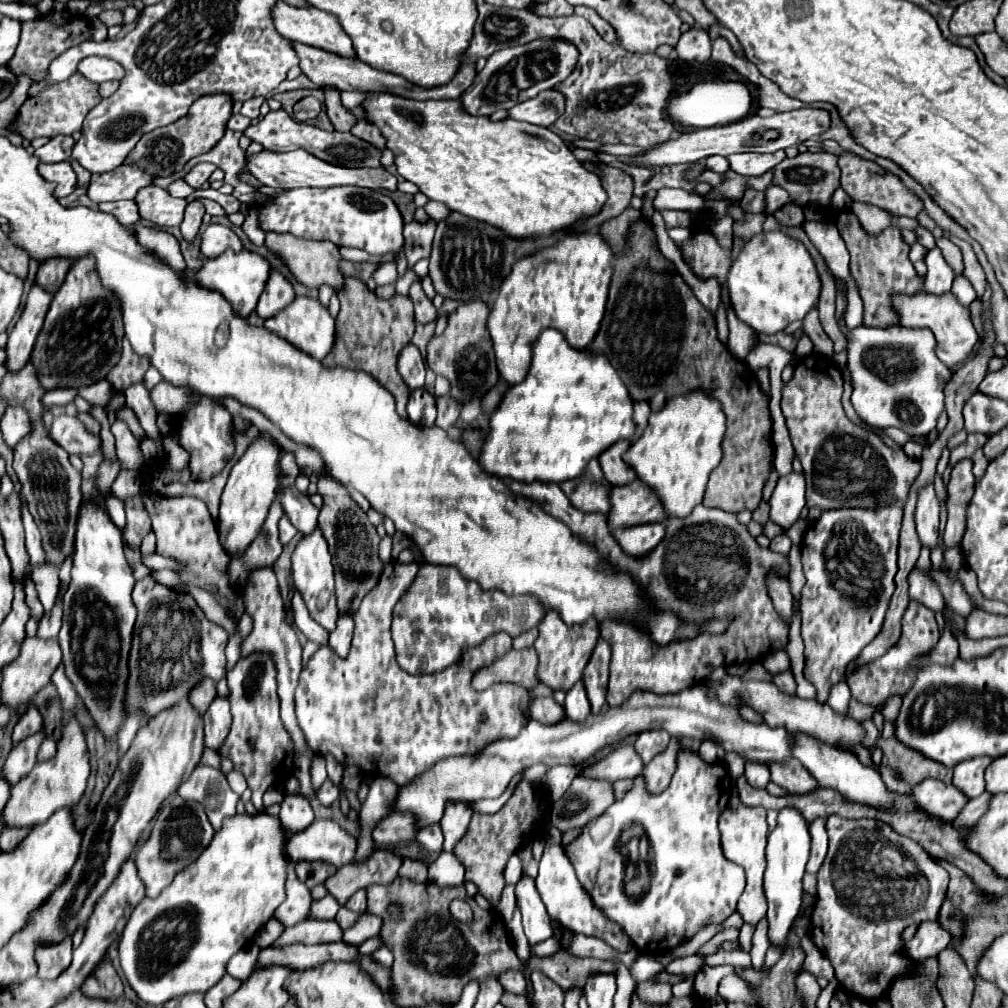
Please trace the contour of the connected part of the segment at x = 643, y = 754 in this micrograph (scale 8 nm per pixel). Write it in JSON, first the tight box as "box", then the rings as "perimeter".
{"box":[634,730,670,764],"perimeter":[[[646,730],[646,732],[638,734],[634,746],[636,746],[636,752],[640,754],[640,758],[644,760],[644,764],[648,764],[656,754],[664,752],[668,742],[670,742],[668,732],[664,732],[664,730]]]}

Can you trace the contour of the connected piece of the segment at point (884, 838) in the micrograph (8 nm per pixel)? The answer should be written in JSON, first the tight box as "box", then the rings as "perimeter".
{"box":[810,816,948,1002],"perimeter":[[[830,816],[826,830],[830,848],[818,872],[818,898],[810,920],[810,938],[832,962],[836,980],[848,996],[878,1002],[888,996],[890,986],[898,976],[914,970],[914,962],[904,956],[900,936],[912,922],[936,920],[936,912],[946,898],[948,872],[944,872],[928,852],[920,850],[920,844],[896,836],[892,828],[878,820],[840,820],[840,816]]]}

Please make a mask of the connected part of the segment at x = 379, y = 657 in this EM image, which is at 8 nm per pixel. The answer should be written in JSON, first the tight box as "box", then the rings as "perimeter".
{"box":[296,560,530,786],"perimeter":[[[394,560],[384,566],[380,582],[368,596],[364,596],[362,604],[354,612],[354,636],[350,654],[346,660],[338,658],[330,646],[320,646],[308,664],[300,672],[300,680],[296,686],[296,718],[298,726],[304,732],[308,748],[318,756],[334,756],[340,764],[356,764],[362,762],[362,772],[368,774],[382,774],[394,780],[398,786],[408,784],[420,772],[426,772],[428,766],[436,764],[442,758],[458,756],[458,754],[472,754],[486,744],[498,738],[514,738],[518,730],[528,724],[528,708],[530,708],[530,692],[520,688],[520,684],[492,684],[492,688],[484,692],[476,692],[470,686],[472,674],[484,666],[492,664],[504,652],[512,650],[512,638],[504,632],[492,634],[476,648],[468,648],[460,656],[460,660],[448,666],[442,672],[434,672],[428,676],[412,676],[406,674],[398,662],[394,652],[394,642],[390,636],[390,618],[396,602],[408,592],[414,578],[418,574],[418,564],[396,564]]]}

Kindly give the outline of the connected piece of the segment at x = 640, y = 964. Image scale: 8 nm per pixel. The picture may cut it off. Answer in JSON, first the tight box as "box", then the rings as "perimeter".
{"box":[632,954,664,982],"perimeter":[[[640,954],[634,964],[632,976],[636,982],[644,982],[644,980],[652,980],[662,970],[664,970],[664,966],[658,960],[654,960],[650,954]]]}

